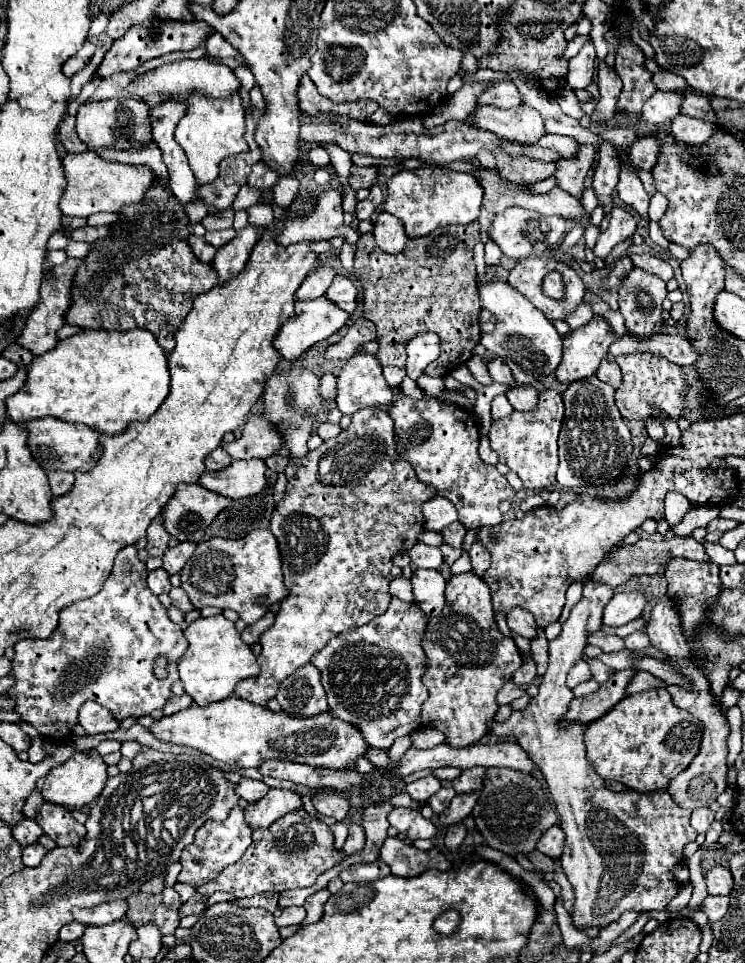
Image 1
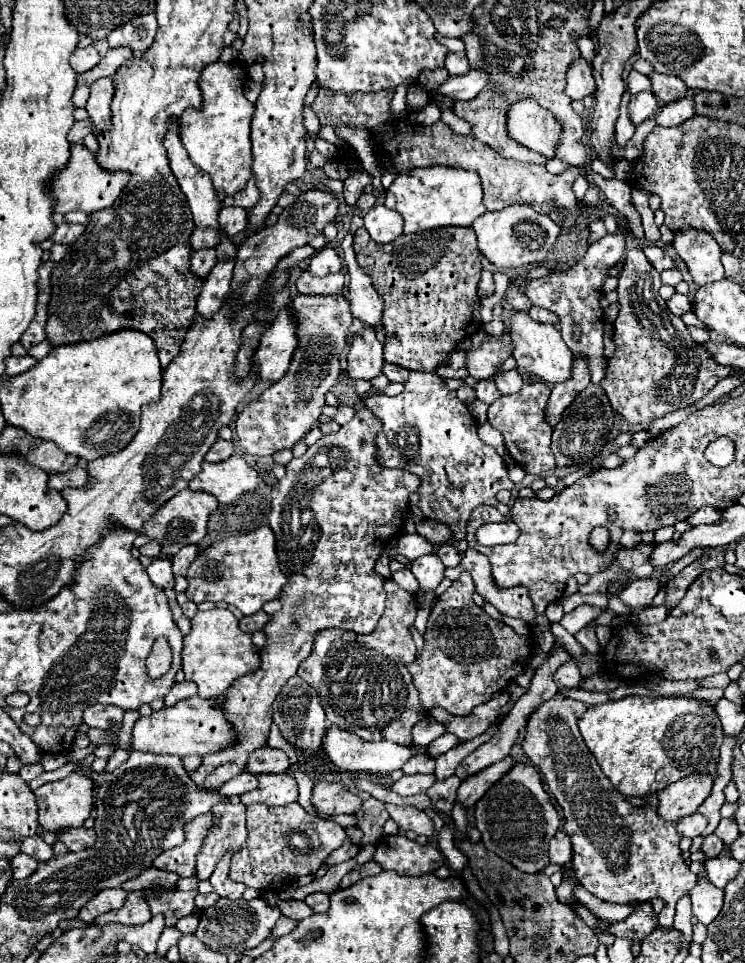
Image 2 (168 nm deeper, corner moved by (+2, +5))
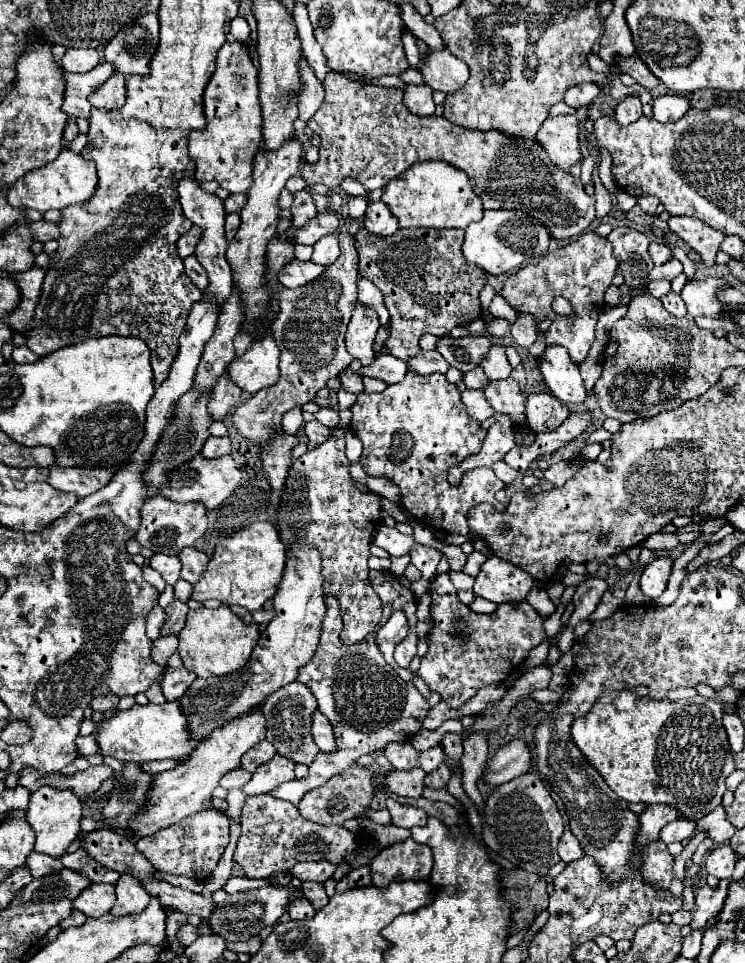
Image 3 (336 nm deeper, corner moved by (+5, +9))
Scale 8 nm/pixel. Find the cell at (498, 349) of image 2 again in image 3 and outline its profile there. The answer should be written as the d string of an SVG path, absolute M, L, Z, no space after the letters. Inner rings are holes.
M480 334L480 336L466 336L466 338L452 338L452 336L442 336L436 342L436 352L442 354L442 358L462 370L468 372L480 364L488 348L492 346L490 338Z

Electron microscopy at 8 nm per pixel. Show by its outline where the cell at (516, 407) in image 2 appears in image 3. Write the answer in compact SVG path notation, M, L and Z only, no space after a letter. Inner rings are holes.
M512 378L490 382L488 388L484 388L484 396L496 412L508 414L516 424L524 424L526 398L520 394L520 388Z

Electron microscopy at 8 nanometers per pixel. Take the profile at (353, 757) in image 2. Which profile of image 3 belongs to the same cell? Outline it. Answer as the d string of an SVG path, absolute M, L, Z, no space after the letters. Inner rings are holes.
M316 710L312 714L312 736L314 736L314 742L320 750L324 752L334 752L336 750L336 742L334 742L334 732L332 732L332 724L328 722L328 718Z

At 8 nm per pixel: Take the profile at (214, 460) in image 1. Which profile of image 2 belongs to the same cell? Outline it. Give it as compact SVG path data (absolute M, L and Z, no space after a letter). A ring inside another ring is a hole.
M217 440L217 444L211 446L211 450L205 454L205 460L207 462L223 462L227 460L229 456L233 456L235 448L231 442L225 442L225 440Z

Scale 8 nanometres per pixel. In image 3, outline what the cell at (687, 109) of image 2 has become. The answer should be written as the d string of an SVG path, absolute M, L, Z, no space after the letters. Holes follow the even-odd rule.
M664 94L652 100L652 114L658 122L676 122L690 110L688 98L680 94Z

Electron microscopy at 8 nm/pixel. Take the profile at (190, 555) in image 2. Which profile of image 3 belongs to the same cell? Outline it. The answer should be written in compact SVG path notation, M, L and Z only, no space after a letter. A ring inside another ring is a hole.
M184 548L180 554L178 554L180 562L182 562L182 578L190 584L196 584L204 570L206 570L206 564L208 564L208 556L196 548Z

